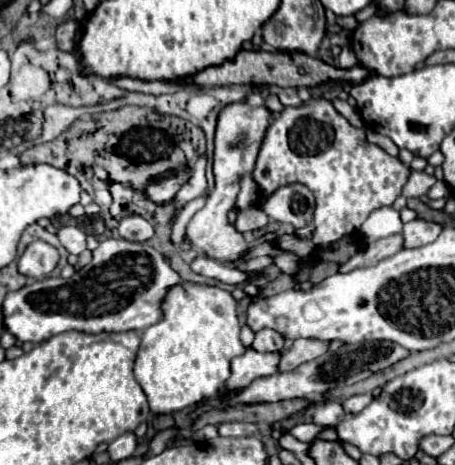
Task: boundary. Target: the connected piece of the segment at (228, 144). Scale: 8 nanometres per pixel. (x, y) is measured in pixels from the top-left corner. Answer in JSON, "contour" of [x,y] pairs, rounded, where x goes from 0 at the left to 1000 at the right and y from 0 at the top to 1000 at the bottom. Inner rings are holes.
{"contour":[[[512,222],[486,239],[481,260],[477,260],[473,359],[468,359],[473,363],[473,406],[459,415],[455,441],[420,467],[407,505],[429,531],[446,535],[459,553],[468,553],[486,566],[516,566],[538,544],[538,535],[547,535],[552,527],[582,523],[582,518],[596,518],[609,510],[604,501],[596,501],[596,505],[582,505],[574,514],[543,518],[534,510],[534,501],[525,501],[499,475],[499,458],[512,449],[521,415],[525,415],[525,381],[534,372],[552,372],[560,359],[560,333],[569,329],[569,308],[578,303],[578,282],[587,277],[591,247],[596,243],[582,230],[552,234],[543,222]]]}

